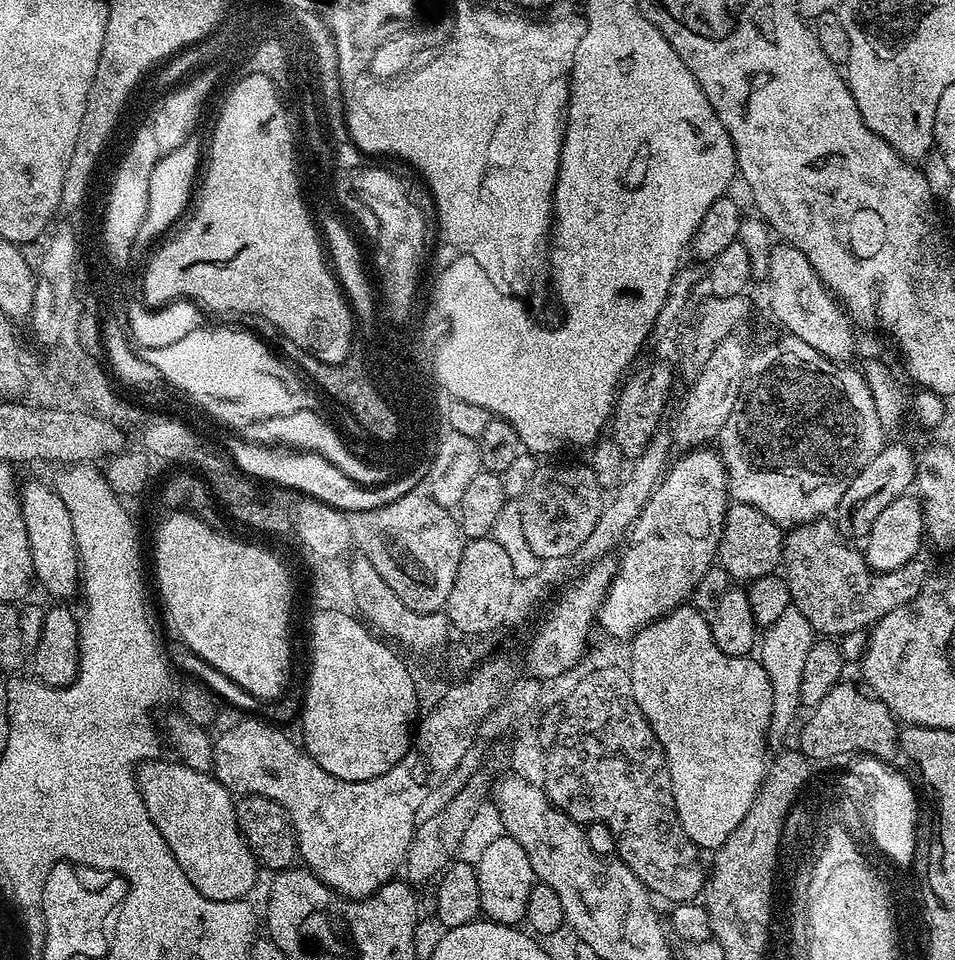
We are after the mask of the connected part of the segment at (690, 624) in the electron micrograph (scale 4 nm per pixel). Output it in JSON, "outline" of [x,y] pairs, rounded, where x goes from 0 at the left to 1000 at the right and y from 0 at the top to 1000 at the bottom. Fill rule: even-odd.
{"outline":[[[724,631],[707,633],[704,638],[699,638],[688,646],[683,647],[682,650],[677,650],[675,654],[670,655],[665,663],[661,664],[661,671],[662,692],[659,691],[657,697],[662,707],[664,731],[668,731],[668,735],[672,740],[676,752],[685,760],[685,765],[697,785],[710,852],[714,856],[714,860],[718,865],[720,872],[729,878],[730,883],[734,885],[740,885],[740,883],[742,885],[752,884],[756,881],[756,877],[760,877],[760,873],[764,873],[764,869],[769,869],[769,865],[773,865],[773,856],[777,856],[777,852],[781,852],[781,848],[794,827],[796,817],[800,813],[800,805],[802,803],[800,782],[804,779],[804,757],[809,757],[810,754],[808,749],[810,719],[806,715],[806,706],[800,700],[795,686],[787,683],[756,681],[756,677],[752,677],[752,669],[748,669],[748,660],[746,659],[742,643]]]}

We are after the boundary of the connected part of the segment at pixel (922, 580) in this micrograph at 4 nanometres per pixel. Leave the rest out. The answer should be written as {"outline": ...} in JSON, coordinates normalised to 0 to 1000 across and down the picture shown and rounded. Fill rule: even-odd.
{"outline":[[[870,541],[850,542],[847,546],[835,546],[822,557],[819,568],[819,599],[825,605],[829,632],[835,633],[848,648],[851,659],[863,665],[881,665],[891,657],[906,657],[918,650],[932,635],[940,635],[940,631],[949,631],[965,615],[972,604],[974,592],[960,581],[949,585],[949,590],[940,590],[940,594],[917,596],[905,583],[905,576],[899,570],[891,571],[882,557],[881,551]]]}

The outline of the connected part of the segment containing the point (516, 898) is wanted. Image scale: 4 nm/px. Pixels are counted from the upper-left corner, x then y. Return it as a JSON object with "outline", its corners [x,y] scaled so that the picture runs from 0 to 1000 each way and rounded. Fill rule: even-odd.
{"outline":[[[523,870],[504,885],[503,897],[497,897],[496,900],[501,915],[503,949],[517,960],[540,965],[549,958],[551,940],[562,916],[555,902],[555,894],[551,894],[551,885],[547,885],[547,881],[542,881],[536,871]]]}

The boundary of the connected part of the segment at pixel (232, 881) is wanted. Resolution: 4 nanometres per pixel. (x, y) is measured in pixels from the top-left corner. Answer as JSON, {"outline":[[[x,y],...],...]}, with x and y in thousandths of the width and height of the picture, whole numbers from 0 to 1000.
{"outline":[[[183,790],[153,792],[141,801],[149,835],[191,902],[195,915],[221,938],[253,938],[268,921],[270,897],[251,868],[247,833],[225,807],[208,804]]]}

